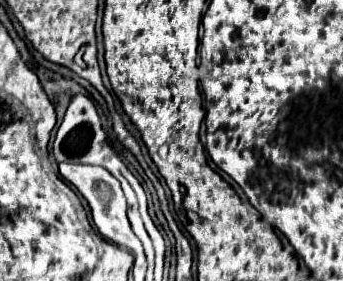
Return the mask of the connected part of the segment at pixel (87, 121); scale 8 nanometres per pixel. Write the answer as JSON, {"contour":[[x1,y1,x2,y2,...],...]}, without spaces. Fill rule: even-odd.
{"contour":[[76,95,76,97,72,97,70,107,64,115,64,121,58,127,58,133,56,133,56,139,54,139,54,157,56,157,56,161,66,161,66,163,100,165,100,167,108,169,112,175,116,171,120,171,120,167,124,165,120,161,118,153,106,141,106,133,102,129,96,104,90,96]]}

